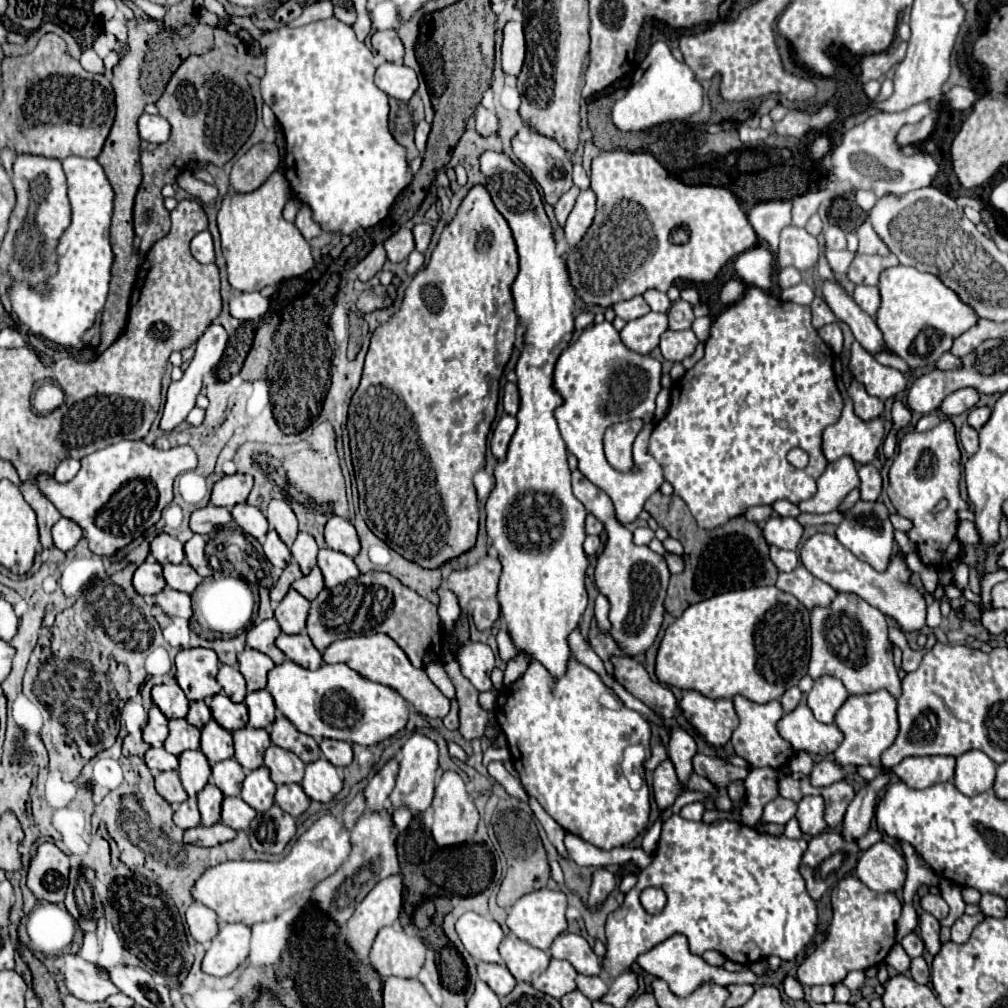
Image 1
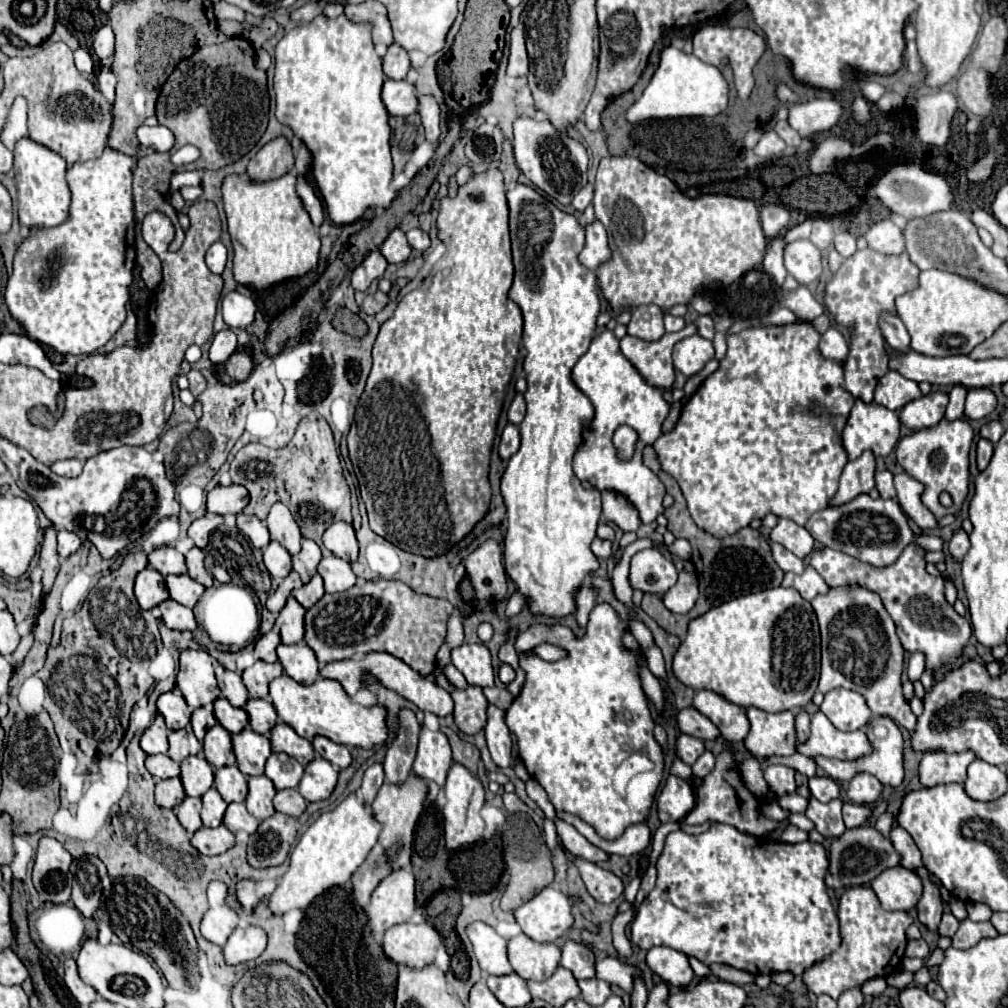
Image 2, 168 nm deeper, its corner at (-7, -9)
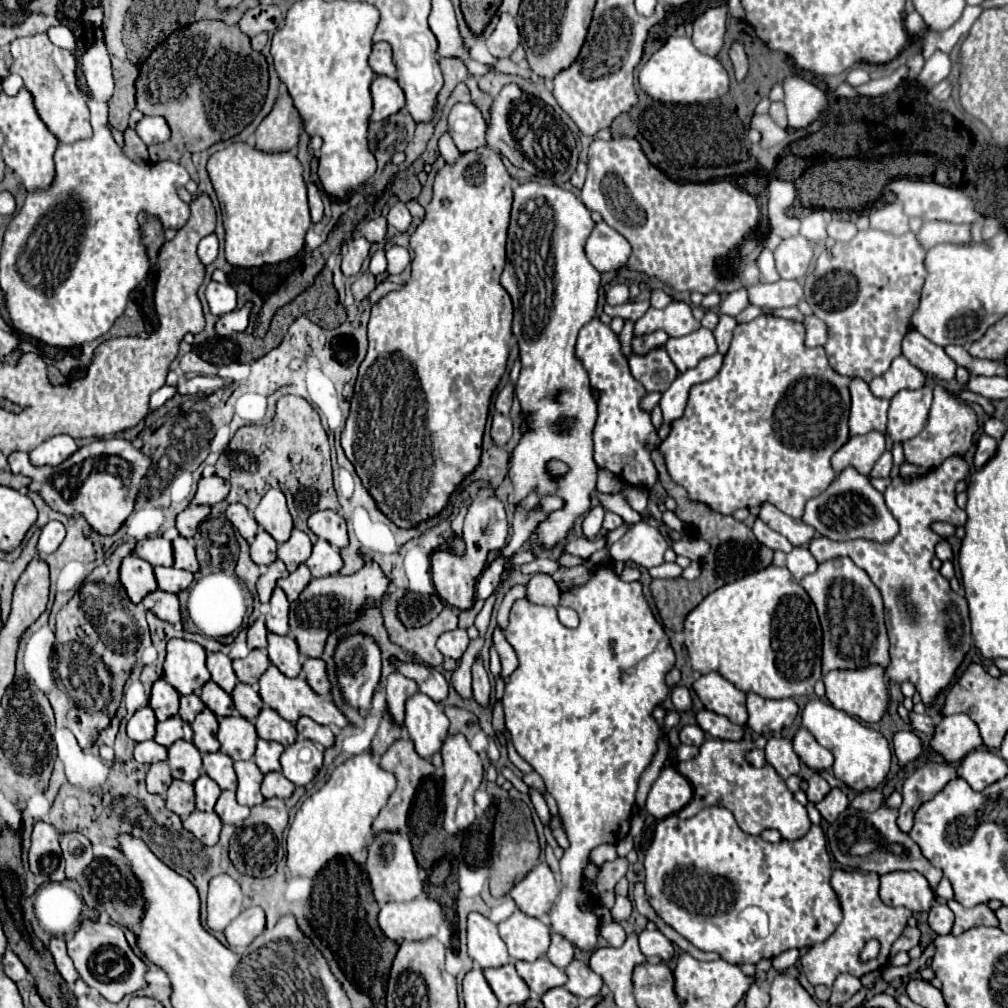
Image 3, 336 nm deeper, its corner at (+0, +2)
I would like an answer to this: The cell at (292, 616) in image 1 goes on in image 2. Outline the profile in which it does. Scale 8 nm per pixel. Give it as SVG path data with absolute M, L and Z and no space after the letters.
M295 597L287 599L287 605L277 615L275 625L279 627L279 635L281 635L281 641L285 645L293 645L293 643L303 641L303 635L305 635L305 609L299 605L299 601L295 601Z

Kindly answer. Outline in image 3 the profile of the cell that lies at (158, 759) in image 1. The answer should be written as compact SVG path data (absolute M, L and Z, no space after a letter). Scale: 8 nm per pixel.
M148 740L148 742L140 742L136 744L136 750L134 750L134 758L142 764L154 764L154 762L160 762L160 760L166 760L166 748L156 744L154 740Z

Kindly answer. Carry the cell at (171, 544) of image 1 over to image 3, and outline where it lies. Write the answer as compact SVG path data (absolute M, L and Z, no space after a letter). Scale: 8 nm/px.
M162 536L140 540L134 548L134 554L140 556L142 560L150 562L152 566L172 566L174 564L172 544Z

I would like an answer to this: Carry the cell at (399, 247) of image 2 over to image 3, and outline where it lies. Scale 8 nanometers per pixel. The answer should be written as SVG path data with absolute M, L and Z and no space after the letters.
M384 216L376 218L376 220L370 220L364 224L364 236L368 242L384 242L386 240L386 232L388 232L388 222Z

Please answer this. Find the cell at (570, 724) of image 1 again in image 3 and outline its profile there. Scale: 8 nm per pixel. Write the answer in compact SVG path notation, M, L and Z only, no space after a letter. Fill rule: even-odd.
M600 564L584 586L562 594L560 606L568 606L578 612L578 628L572 630L562 626L556 616L556 608L530 604L526 598L514 602L510 610L510 624L506 628L506 640L514 648L520 666L512 672L502 702L506 728L512 734L512 742L518 754L542 776L546 790L556 798L560 818L570 840L570 848L560 860L562 888L550 912L550 928L568 938L574 946L594 950L598 918L592 912L582 912L578 908L580 898L590 898L580 886L582 868L588 862L588 850L604 842L616 844L630 830L638 778L652 762L660 734L658 724L652 718L652 710L668 694L664 678L674 666L674 652L664 628L656 622L648 602L642 596L640 582L622 582L610 564ZM626 764L638 766L638 774L616 774L616 770Z

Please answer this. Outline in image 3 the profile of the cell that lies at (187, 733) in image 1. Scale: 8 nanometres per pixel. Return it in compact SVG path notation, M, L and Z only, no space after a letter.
M172 716L172 718L156 724L156 736L154 736L154 740L158 744L166 746L166 748L177 740L192 741L192 738L193 731L191 725L183 721L180 716Z

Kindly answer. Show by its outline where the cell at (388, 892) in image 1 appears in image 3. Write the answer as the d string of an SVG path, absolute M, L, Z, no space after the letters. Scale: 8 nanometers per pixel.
M380 834L380 838L374 838L374 842L368 846L366 872L378 904L410 902L422 894L424 884L418 878L418 864L406 834Z

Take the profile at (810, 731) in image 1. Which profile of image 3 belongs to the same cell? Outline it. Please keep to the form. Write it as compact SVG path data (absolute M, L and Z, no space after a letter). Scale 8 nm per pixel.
M814 698L802 712L802 726L810 730L816 742L834 754L834 776L854 792L868 792L878 788L890 770L890 746L886 738L858 722L856 718L832 708L826 700Z

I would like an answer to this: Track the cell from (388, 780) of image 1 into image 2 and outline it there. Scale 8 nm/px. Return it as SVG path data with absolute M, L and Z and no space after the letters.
M401 709L397 713L397 719L399 727L395 739L387 745L385 755L385 779L391 783L403 783L407 779L407 773L411 771L411 765L415 761L417 739L421 729L415 711L411 709Z

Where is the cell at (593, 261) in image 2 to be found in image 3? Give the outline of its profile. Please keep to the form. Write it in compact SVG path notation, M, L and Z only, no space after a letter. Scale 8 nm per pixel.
M596 222L590 238L586 240L586 256L598 272L614 272L628 260L630 244L624 236L612 230L606 222Z

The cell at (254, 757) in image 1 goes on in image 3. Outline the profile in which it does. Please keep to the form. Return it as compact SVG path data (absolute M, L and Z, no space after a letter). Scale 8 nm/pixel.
M232 714L220 720L218 740L222 752L226 752L232 760L252 760L258 734L250 720L242 718L240 714Z

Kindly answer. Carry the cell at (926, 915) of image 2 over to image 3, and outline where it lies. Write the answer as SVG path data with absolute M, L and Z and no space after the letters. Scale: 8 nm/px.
M878 808L876 812L858 812L858 810L844 810L834 824L826 830L828 850L834 856L834 860L842 868L858 868L864 872L876 872L886 874L896 870L896 864L900 870L916 870L920 872L932 890L936 890L938 882L942 880L942 872L936 870L920 852L916 842L896 826L896 814L898 810Z

